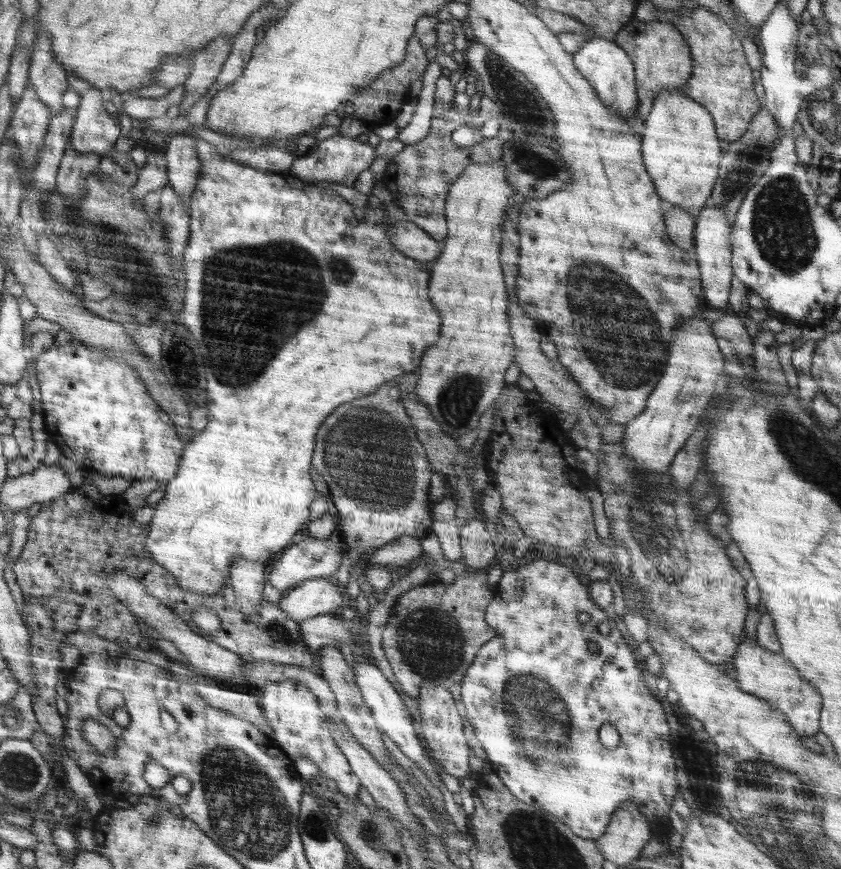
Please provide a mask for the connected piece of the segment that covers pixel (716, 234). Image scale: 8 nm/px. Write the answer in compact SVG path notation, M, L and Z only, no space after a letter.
M706 205L698 212L697 222L694 230L694 255L697 257L699 272L701 273L704 296L709 308L725 310L730 296L730 281L732 280L733 269L731 266L732 244L730 226L724 208Z

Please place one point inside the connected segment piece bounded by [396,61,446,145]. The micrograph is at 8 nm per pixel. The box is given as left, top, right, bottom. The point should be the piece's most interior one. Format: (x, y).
(417, 129)

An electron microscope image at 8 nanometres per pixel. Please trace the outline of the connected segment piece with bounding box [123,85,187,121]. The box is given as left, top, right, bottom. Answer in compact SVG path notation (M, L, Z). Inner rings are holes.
M180 85L175 89L169 89L168 94L163 97L143 98L135 96L134 98L124 98L124 112L132 119L139 121L162 116L168 108L179 106L186 91L186 87Z

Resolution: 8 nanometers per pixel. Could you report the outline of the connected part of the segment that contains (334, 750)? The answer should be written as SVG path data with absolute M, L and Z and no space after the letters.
M288 679L269 683L261 698L258 698L263 716L268 720L273 731L273 738L280 743L280 748L292 758L305 758L319 768L322 776L335 780L338 790L347 797L358 798L360 779L351 770L346 756L338 743L332 739L331 728L324 720L324 713L319 707L319 699L301 680Z

